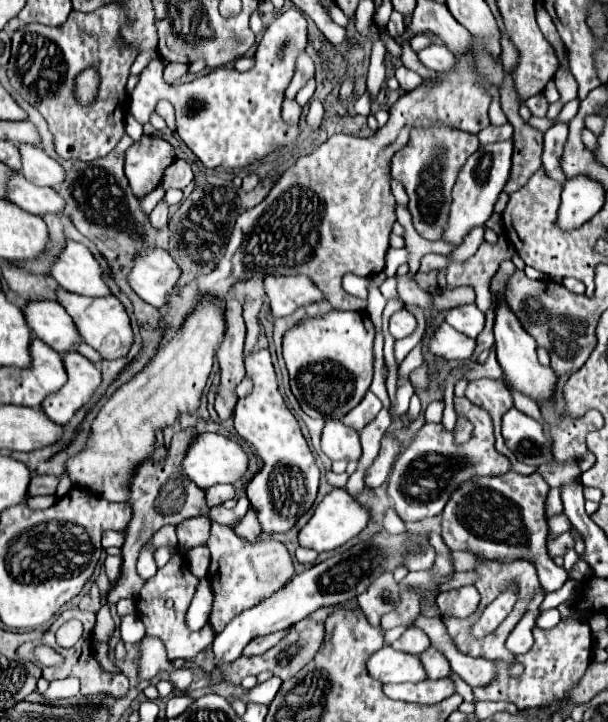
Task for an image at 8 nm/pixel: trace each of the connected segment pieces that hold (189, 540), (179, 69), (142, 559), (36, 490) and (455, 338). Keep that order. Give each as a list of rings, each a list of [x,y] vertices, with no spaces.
[[[195,516],[177,526],[177,538],[183,546],[195,548],[203,546],[209,538],[209,518],[207,516]]]
[[[169,63],[163,73],[163,78],[168,84],[174,83],[178,78],[188,72],[188,65],[181,63]]]
[[[147,549],[147,551],[142,551],[139,554],[136,569],[138,574],[141,574],[141,578],[145,578],[145,580],[149,580],[153,574],[155,574],[155,556],[154,551],[151,549]]]
[[[33,476],[29,484],[29,496],[49,496],[55,494],[59,476]]]
[[[443,322],[431,336],[429,350],[445,360],[467,360],[475,350],[475,340],[467,338],[465,334]]]

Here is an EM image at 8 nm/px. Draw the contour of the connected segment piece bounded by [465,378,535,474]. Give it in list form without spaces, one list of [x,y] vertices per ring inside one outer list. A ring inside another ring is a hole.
[[[481,378],[481,380],[471,380],[471,382],[467,384],[465,396],[467,396],[473,404],[485,408],[485,410],[491,414],[493,424],[495,424],[495,438],[497,438],[495,448],[497,448],[497,452],[505,454],[505,456],[511,460],[513,472],[517,472],[517,474],[533,474],[533,472],[535,472],[535,466],[527,466],[527,464],[519,462],[519,460],[515,458],[515,454],[505,446],[503,436],[501,436],[501,418],[503,418],[503,414],[505,414],[507,410],[511,410],[511,406],[513,406],[513,396],[511,396],[509,388],[507,388],[503,382],[499,382],[499,380]]]

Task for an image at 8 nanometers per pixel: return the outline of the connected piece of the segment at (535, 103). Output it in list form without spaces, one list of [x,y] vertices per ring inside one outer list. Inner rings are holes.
[[[537,94],[537,96],[527,98],[525,104],[527,104],[527,108],[531,110],[531,114],[535,114],[535,116],[537,116],[537,114],[547,114],[547,108],[549,108],[549,104],[547,104],[547,100],[545,100],[543,94]]]

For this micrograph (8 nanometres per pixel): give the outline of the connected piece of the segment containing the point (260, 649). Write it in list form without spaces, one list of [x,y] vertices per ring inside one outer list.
[[[285,630],[285,632],[275,632],[275,634],[267,634],[267,636],[253,638],[253,640],[245,646],[243,654],[245,654],[245,656],[257,656],[257,654],[263,654],[263,652],[267,652],[271,646],[275,646],[285,634],[287,634],[287,630]]]

